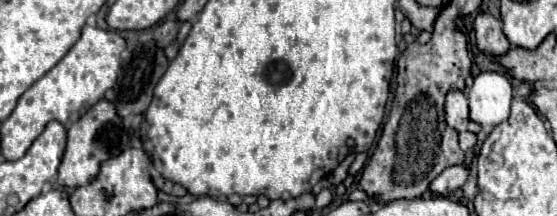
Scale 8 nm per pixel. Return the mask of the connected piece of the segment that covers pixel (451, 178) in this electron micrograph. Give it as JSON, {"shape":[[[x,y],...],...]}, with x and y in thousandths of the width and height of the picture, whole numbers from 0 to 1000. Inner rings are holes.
{"shape":[[[815,764],[815,773],[797,782],[797,792],[776,838],[772,884],[776,884],[779,903],[790,903],[790,912],[811,912],[815,884],[837,847],[837,829],[840,829],[840,782],[829,773],[829,764]]]}

